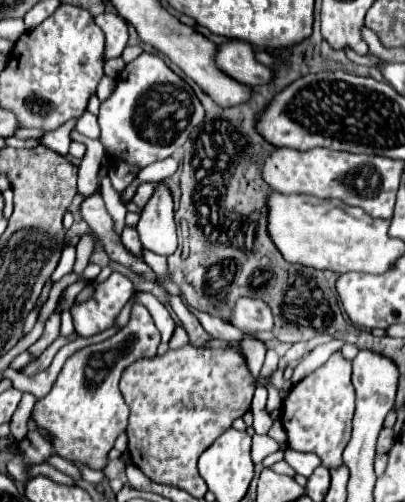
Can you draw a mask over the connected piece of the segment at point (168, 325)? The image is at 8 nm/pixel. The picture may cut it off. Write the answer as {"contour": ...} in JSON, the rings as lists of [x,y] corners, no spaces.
{"contour":[[[140,291],[136,297],[138,297],[136,299],[138,303],[142,303],[142,305],[148,307],[148,311],[152,313],[152,319],[154,319],[158,331],[162,333],[162,341],[168,343],[170,337],[172,337],[172,333],[174,333],[174,327],[176,327],[174,321],[172,321],[172,317],[170,317],[170,313],[168,313],[168,309],[154,295],[150,295],[150,293]]]}

